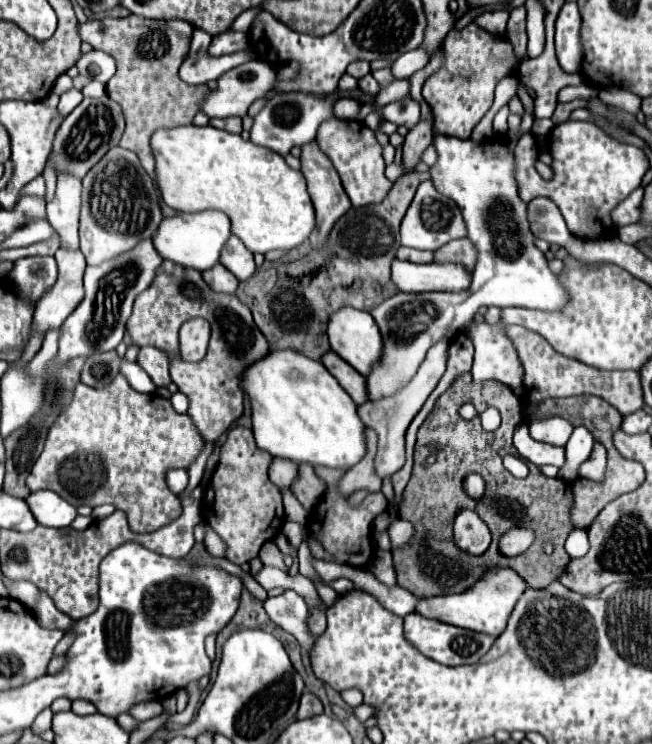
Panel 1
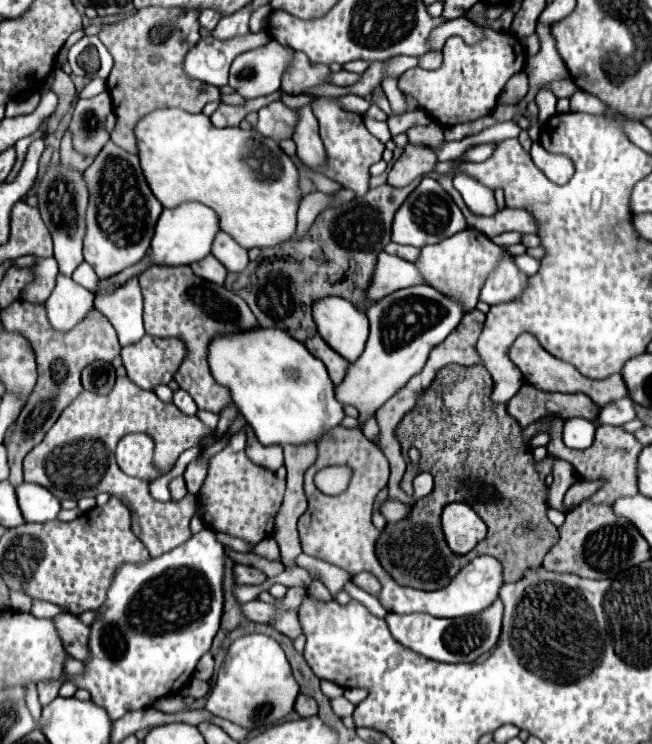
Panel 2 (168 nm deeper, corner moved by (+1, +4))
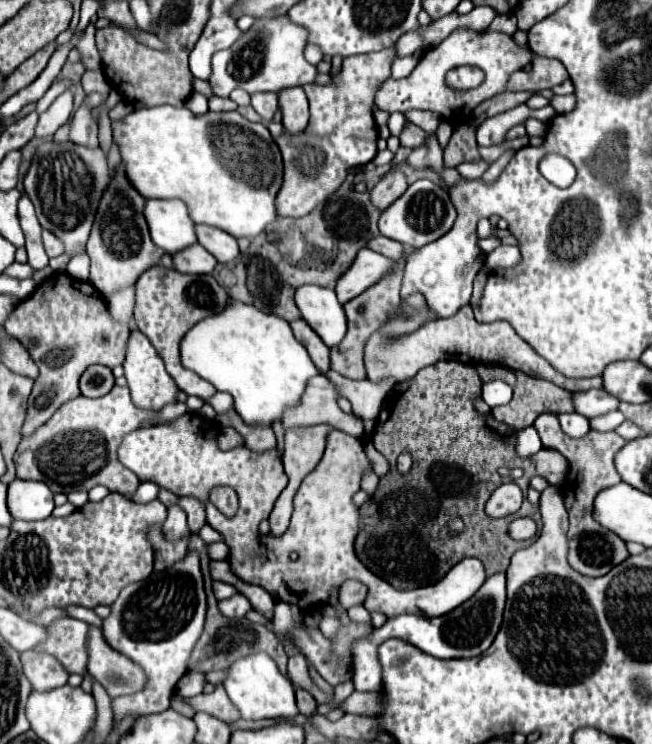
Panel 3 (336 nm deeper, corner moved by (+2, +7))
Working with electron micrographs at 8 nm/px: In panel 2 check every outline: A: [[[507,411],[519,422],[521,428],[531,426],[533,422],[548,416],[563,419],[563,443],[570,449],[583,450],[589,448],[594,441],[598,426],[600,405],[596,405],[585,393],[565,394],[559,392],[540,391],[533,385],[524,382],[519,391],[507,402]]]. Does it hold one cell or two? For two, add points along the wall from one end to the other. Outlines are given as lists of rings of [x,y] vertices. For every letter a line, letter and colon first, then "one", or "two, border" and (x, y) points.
A: two, border (563, 421), (568, 418), (582, 417), (596, 423)

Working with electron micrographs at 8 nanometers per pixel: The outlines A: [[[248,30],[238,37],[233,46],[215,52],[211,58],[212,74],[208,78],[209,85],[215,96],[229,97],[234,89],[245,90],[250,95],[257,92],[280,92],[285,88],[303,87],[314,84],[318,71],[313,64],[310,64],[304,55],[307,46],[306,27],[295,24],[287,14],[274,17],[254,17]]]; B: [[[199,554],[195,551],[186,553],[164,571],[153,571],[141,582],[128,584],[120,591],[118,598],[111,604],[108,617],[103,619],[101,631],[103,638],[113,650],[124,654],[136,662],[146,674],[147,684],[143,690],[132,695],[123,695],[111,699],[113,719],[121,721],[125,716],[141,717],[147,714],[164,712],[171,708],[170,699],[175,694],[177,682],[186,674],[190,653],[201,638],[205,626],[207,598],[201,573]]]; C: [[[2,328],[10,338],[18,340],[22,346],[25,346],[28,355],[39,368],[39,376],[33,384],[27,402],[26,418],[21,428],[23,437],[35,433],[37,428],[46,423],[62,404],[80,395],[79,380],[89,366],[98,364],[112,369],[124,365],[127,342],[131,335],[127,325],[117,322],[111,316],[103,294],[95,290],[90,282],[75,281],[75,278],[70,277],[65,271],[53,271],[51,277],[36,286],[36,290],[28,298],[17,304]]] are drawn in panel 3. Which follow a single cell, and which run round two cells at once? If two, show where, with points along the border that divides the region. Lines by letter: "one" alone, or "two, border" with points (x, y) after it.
A: one
B: one
C: one

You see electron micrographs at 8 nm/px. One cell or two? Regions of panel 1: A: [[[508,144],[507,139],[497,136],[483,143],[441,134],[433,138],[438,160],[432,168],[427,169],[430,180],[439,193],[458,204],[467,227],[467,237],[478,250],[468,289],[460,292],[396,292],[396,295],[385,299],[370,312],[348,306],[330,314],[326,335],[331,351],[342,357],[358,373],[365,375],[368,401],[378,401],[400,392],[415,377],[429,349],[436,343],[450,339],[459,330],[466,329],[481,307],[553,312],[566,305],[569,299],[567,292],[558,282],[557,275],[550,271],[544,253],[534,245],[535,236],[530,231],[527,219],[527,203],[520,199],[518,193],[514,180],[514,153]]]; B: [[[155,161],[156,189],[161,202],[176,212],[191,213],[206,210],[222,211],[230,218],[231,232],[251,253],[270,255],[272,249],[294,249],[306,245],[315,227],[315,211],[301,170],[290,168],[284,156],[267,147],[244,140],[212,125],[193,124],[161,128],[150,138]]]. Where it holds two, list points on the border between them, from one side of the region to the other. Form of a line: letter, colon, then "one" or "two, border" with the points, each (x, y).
A: two, border (369, 312), (381, 337), (381, 353), (367, 375)
B: one

